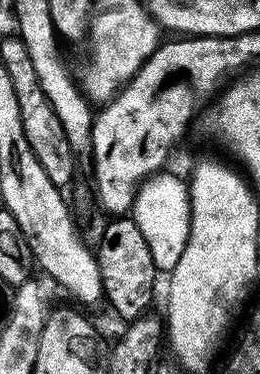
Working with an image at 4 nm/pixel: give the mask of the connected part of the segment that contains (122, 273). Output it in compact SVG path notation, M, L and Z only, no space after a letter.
M115 217L103 227L99 235L99 244L94 244L95 260L101 273L103 299L123 321L139 319L150 307L151 298L155 295L155 262L153 253L149 253L149 241L141 234L134 218Z

